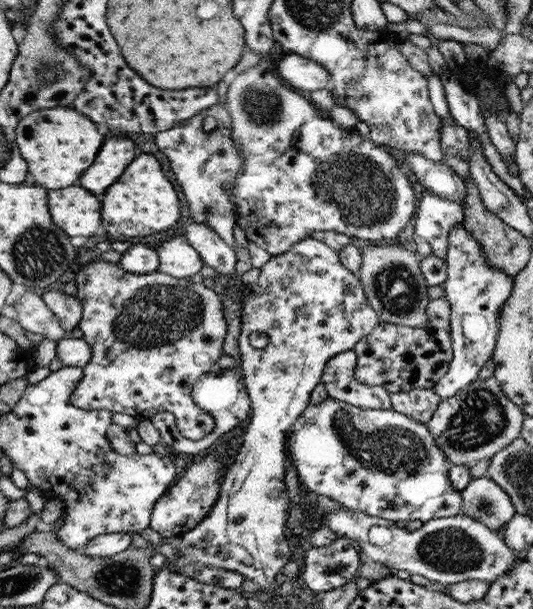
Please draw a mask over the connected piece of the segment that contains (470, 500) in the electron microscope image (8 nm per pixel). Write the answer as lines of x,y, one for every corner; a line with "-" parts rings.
486,476
474,478
461,490
461,495
464,499
461,515
483,523
500,535
517,512
510,495

